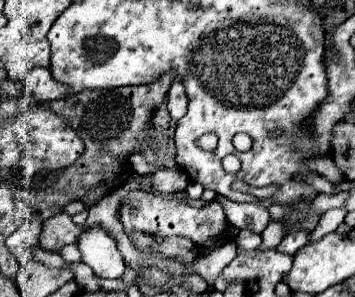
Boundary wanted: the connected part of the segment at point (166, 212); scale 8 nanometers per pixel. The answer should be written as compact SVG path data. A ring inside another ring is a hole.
M132 191L127 199L124 199L119 211L119 217L126 233L144 231L144 233L150 233L150 235L156 235L156 237L184 235L184 237L190 237L196 243L196 247L200 247L208 237L226 235L226 229L228 229L226 215L224 215L218 201L208 203L208 205L198 209L198 207L192 207L192 205L188 205L184 201L164 199L164 197L146 193L146 191ZM132 207L136 207L136 211L132 211Z

